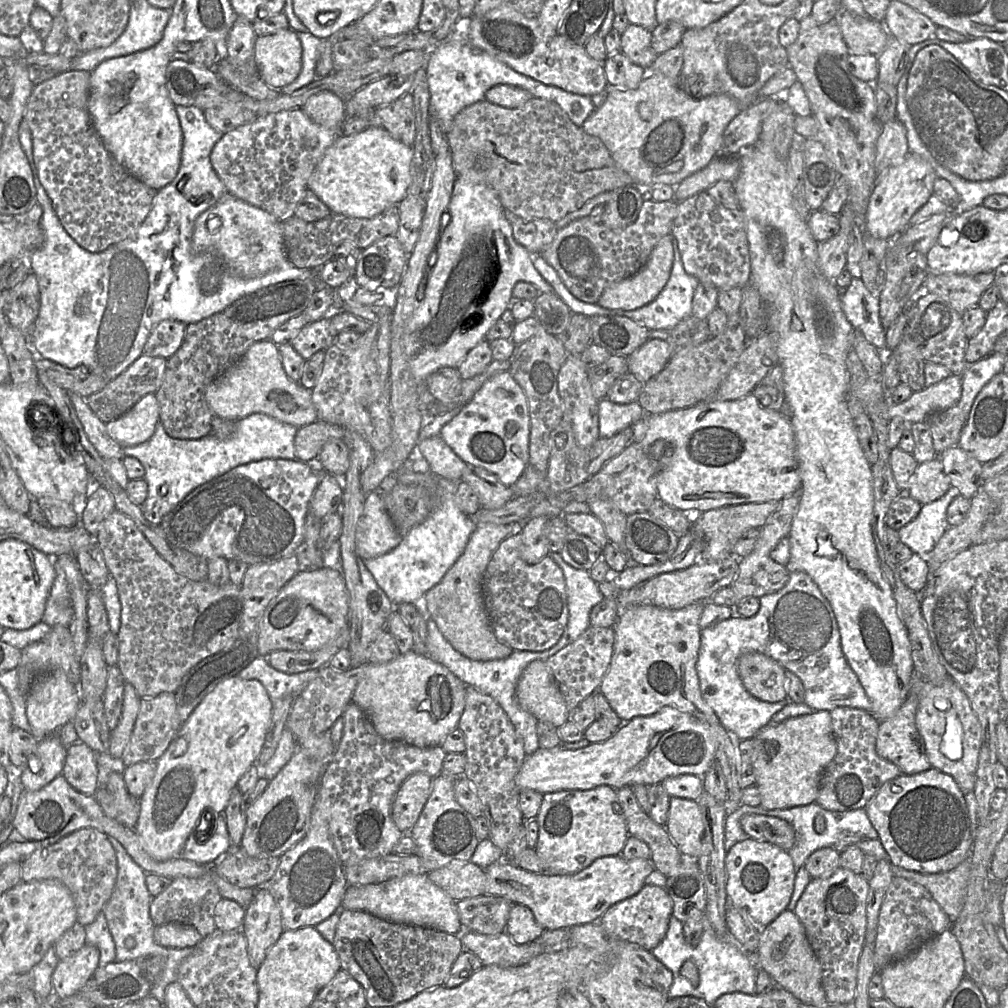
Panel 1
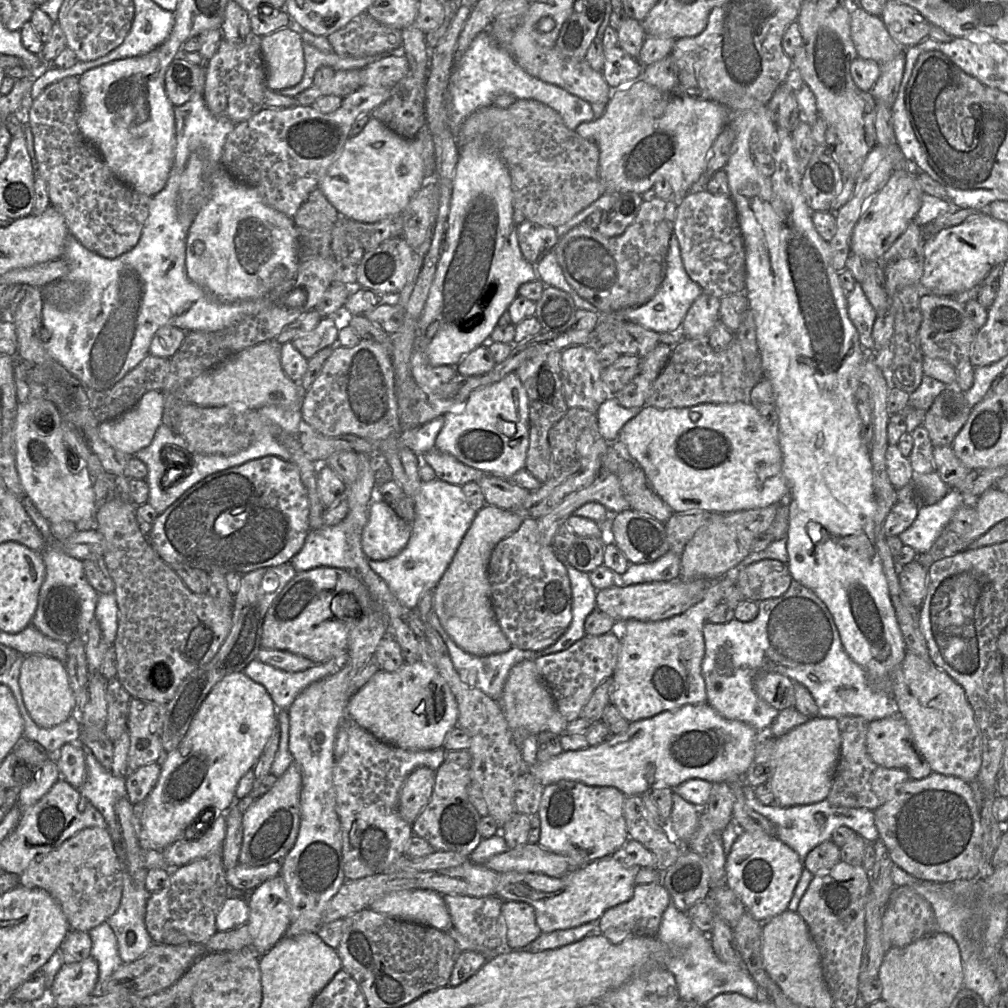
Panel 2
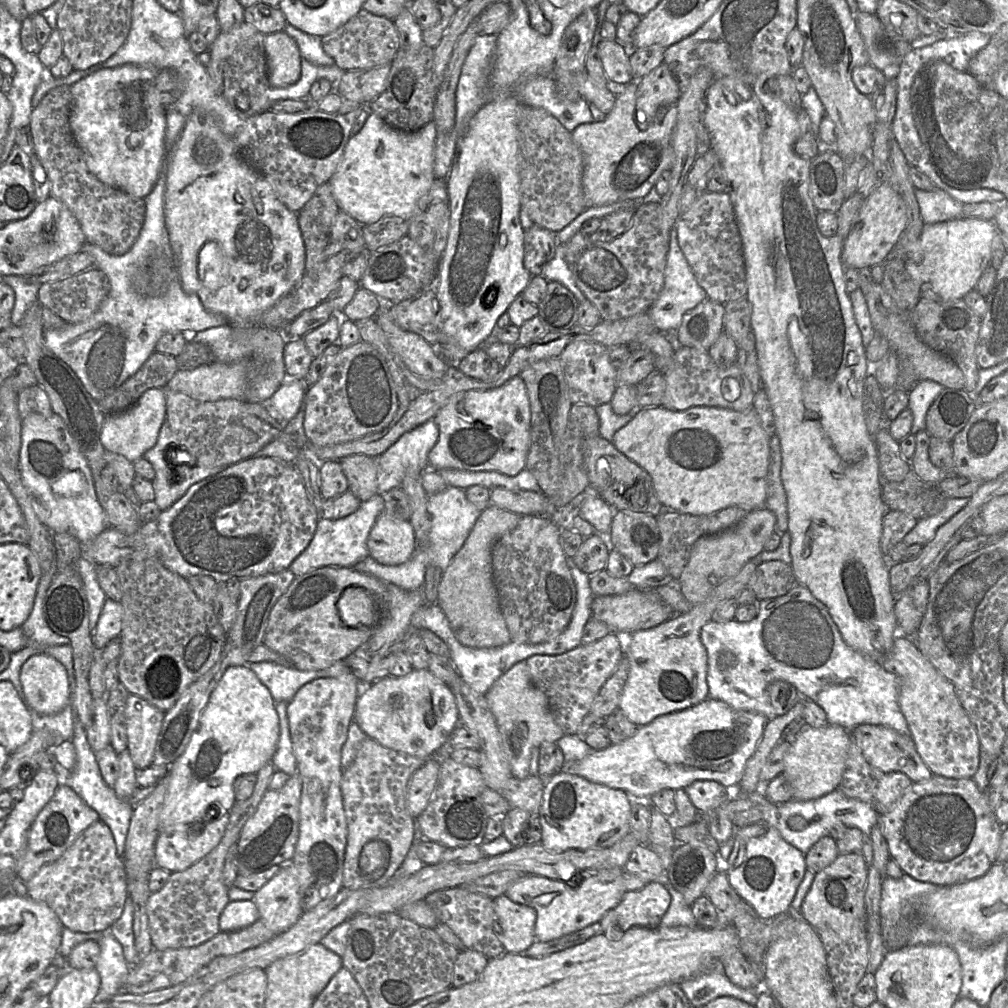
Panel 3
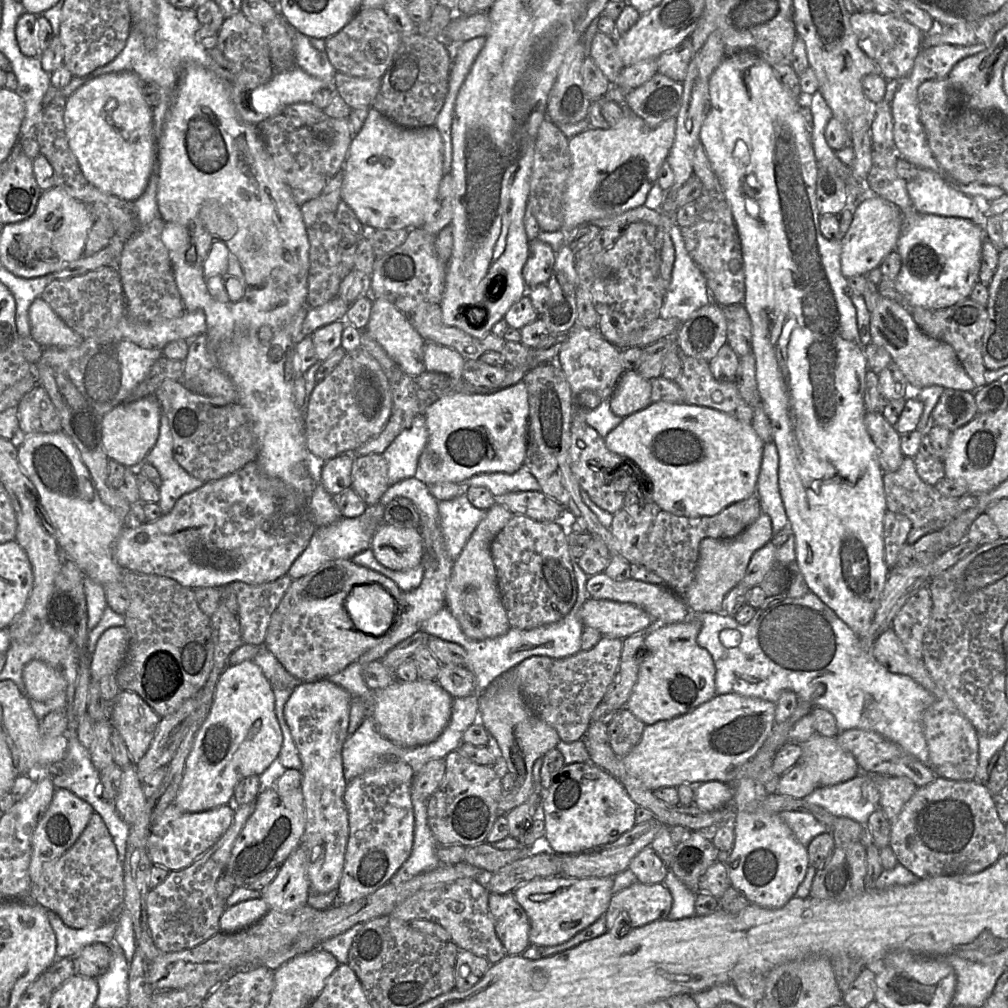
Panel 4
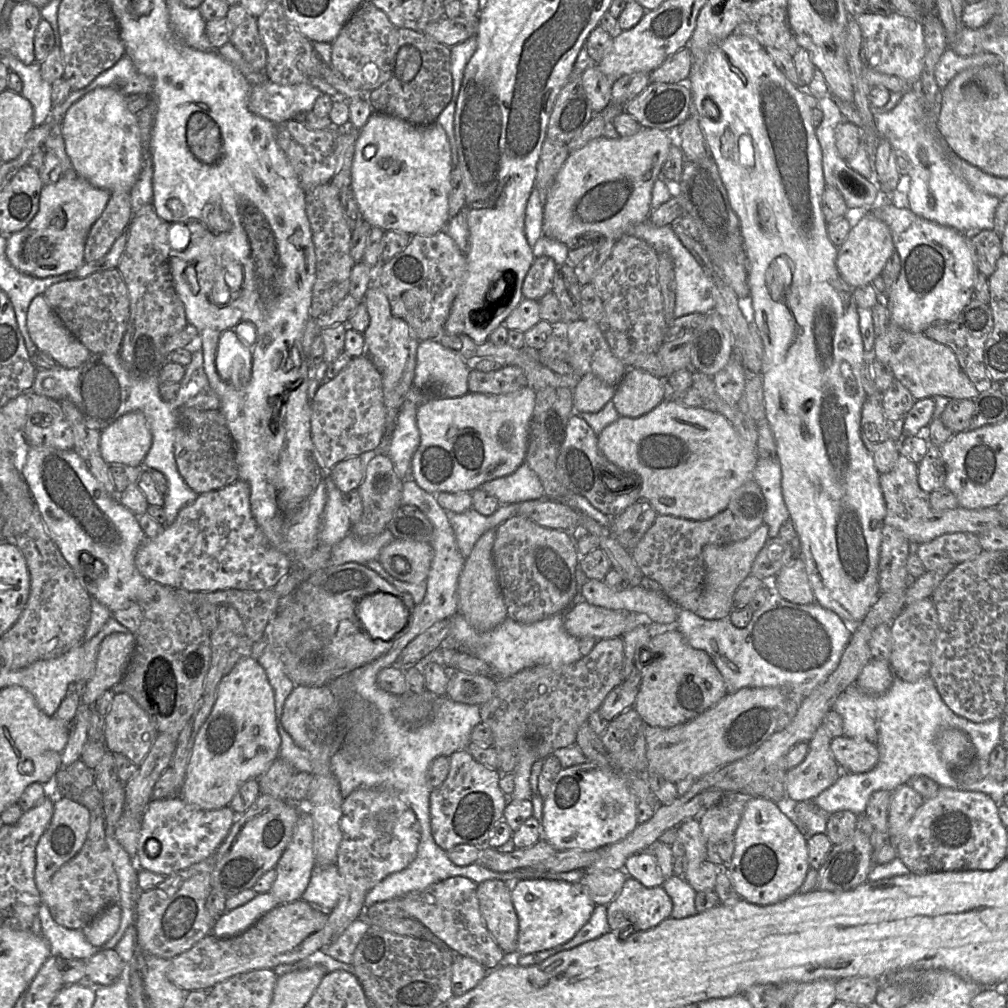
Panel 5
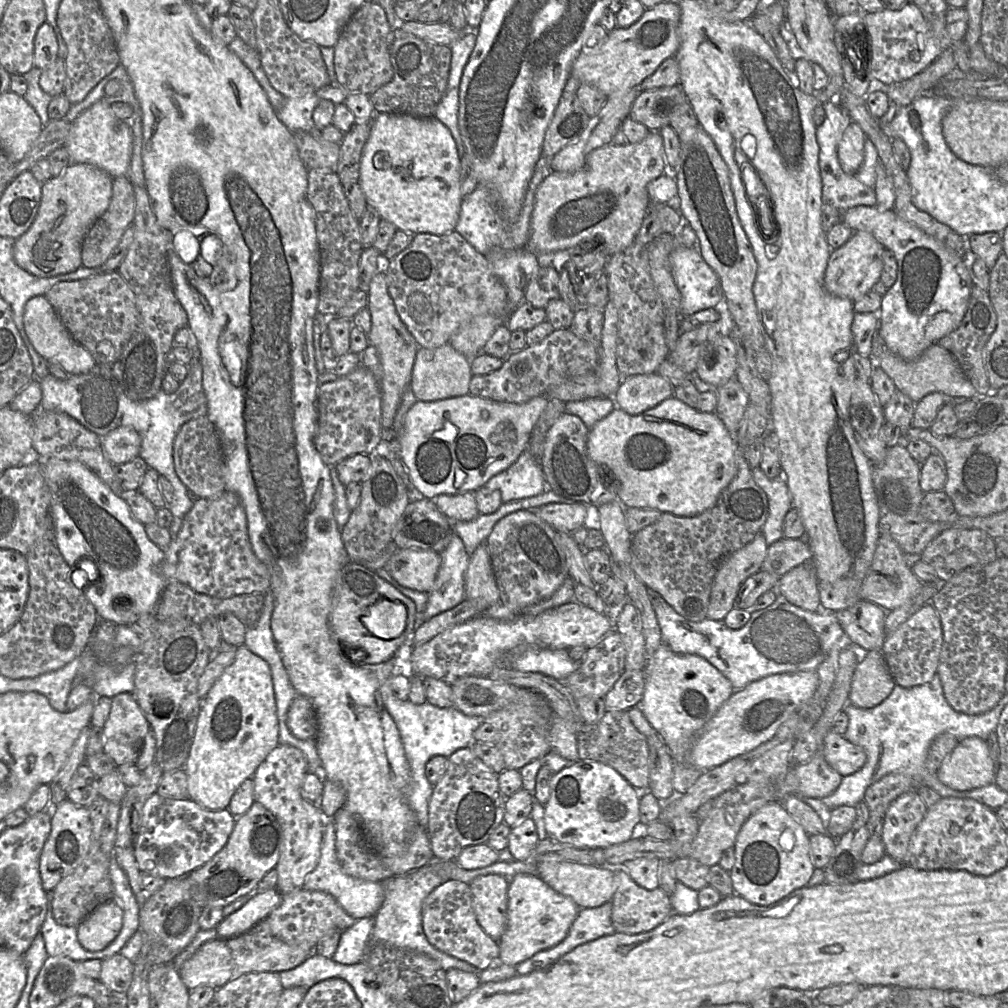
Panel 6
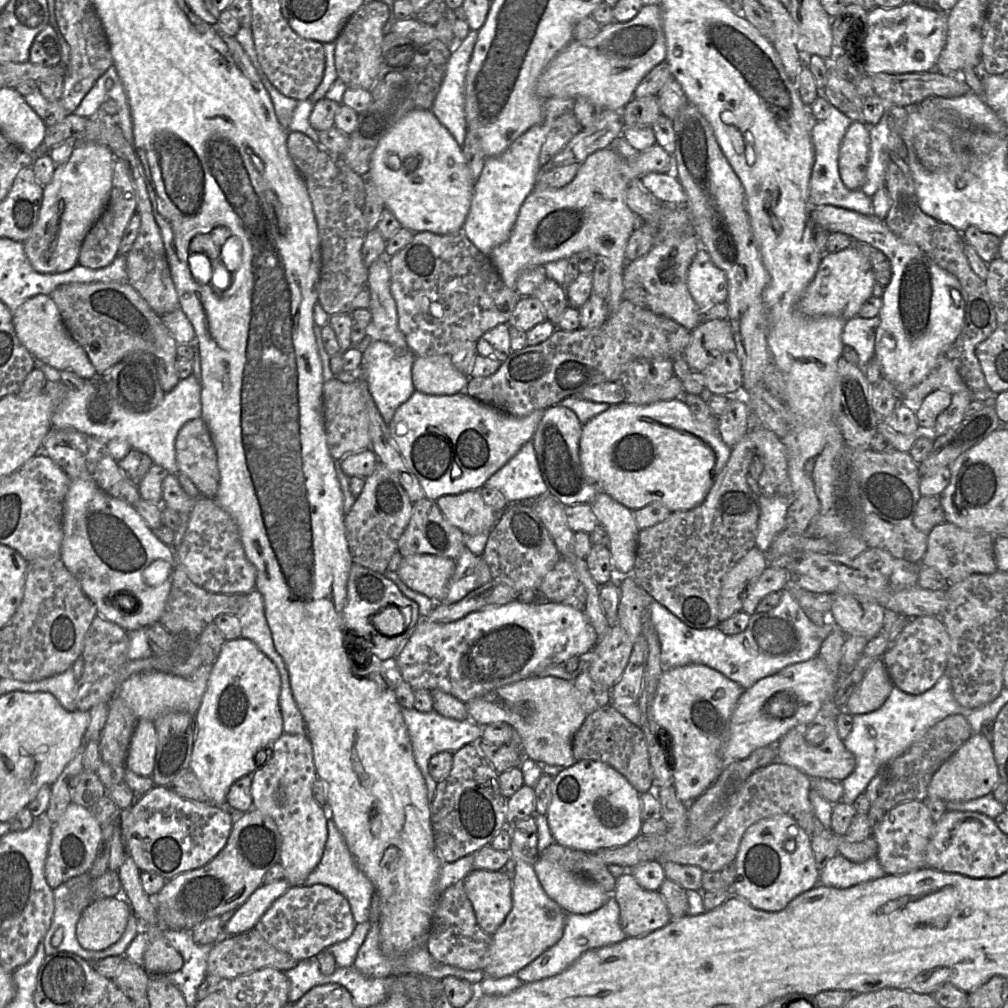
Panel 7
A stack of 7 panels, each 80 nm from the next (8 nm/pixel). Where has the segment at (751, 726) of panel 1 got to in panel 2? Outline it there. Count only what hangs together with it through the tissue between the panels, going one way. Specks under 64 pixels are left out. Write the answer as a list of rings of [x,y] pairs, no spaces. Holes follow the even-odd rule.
[[[794,579],[781,596],[758,602],[758,614],[755,619],[748,622],[732,619],[721,624],[706,622],[703,637],[705,654],[701,672],[705,682],[707,703],[724,718],[752,726],[757,731],[757,740],[766,732],[772,737],[780,737],[809,719],[794,707],[778,711],[762,700],[753,688],[753,679],[760,672],[779,673],[795,683],[802,684],[810,692],[821,717],[839,719],[843,716],[859,716],[867,721],[873,721],[897,713],[891,695],[876,689],[866,671],[845,651],[833,616],[826,604],[813,591]]]

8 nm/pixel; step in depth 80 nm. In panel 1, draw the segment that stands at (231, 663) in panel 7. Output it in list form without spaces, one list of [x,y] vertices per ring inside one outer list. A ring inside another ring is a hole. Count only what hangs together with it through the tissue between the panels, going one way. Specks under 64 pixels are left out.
[[[238,676],[227,679],[219,683],[211,692],[209,692],[201,703],[194,709],[188,719],[180,726],[174,739],[169,745],[165,753],[156,761],[156,772],[152,782],[144,791],[140,798],[140,814],[135,827],[135,832],[139,836],[141,846],[151,857],[159,861],[165,861],[170,859],[180,858],[185,843],[193,833],[194,830],[198,831],[198,827],[204,827],[205,817],[213,818],[214,821],[218,819],[218,816],[224,815],[224,810],[229,802],[231,791],[236,787],[239,779],[245,774],[245,772],[253,766],[262,750],[265,742],[266,734],[269,729],[272,717],[273,703],[264,688],[264,686],[257,680],[245,680]]]

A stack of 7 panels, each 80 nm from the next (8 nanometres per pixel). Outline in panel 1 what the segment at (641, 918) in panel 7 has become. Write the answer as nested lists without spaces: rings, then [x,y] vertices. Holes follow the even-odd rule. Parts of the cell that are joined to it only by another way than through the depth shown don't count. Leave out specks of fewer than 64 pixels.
[[[644,885],[634,896],[626,898],[609,907],[600,917],[600,924],[611,937],[636,943],[651,951],[665,938],[670,917],[672,916],[673,901],[666,888],[655,885]]]

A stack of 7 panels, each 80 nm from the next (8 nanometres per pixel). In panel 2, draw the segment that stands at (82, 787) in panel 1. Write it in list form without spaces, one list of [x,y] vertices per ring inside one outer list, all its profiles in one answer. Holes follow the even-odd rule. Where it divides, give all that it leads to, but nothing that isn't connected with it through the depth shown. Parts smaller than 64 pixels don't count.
[[[80,742],[76,744],[65,744],[55,759],[63,779],[74,788],[83,785],[87,777],[85,751]]]

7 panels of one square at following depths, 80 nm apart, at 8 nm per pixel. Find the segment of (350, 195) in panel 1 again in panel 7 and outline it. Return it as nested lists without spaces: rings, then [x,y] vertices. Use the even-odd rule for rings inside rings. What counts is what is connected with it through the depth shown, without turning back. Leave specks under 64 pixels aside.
[[[414,109],[398,120],[379,140],[371,157],[369,170],[365,175],[368,175],[370,180],[374,183],[384,201],[385,207],[394,214],[402,227],[412,231],[413,233],[424,231],[438,235],[453,235],[463,233],[462,228],[470,209],[475,181],[473,180],[470,170],[467,166],[462,148],[458,145],[447,128],[439,122],[431,110]]]

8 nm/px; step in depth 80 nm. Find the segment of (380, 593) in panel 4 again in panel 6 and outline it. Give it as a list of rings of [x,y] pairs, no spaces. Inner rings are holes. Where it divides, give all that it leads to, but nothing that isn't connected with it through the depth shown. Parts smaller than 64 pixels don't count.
[[[383,599],[370,606],[361,619],[374,636],[390,640],[404,631],[408,613],[406,606],[400,601]]]

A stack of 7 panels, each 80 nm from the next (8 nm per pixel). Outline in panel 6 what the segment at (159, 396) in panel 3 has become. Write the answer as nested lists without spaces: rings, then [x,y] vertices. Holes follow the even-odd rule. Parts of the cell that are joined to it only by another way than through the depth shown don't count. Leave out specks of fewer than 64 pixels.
[[[132,427],[117,428],[102,437],[102,445],[108,460],[113,464],[123,464],[139,456],[142,439]]]

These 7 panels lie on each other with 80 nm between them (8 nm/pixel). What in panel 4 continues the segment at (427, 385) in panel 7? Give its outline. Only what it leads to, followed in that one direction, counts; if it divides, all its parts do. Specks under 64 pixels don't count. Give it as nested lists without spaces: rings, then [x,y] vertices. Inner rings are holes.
[[[425,342],[424,363],[427,372],[443,373],[456,380],[463,378],[465,359],[449,347]]]

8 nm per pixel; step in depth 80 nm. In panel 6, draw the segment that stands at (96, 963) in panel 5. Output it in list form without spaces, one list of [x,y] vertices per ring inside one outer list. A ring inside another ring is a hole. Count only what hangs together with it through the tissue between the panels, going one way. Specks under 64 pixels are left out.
[[[121,954],[102,960],[99,980],[110,990],[126,993],[131,985],[134,962]]]

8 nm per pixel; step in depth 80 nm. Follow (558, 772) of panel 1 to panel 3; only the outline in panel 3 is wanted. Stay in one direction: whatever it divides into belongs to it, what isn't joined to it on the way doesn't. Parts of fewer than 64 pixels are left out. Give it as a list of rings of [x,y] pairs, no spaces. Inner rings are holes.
[[[707,698],[689,708],[656,717],[619,744],[591,751],[581,760],[565,762],[561,771],[623,790],[637,800],[648,799],[661,789],[685,788],[696,780],[716,781],[733,789],[738,786],[767,721],[762,714],[735,710],[723,701]]]

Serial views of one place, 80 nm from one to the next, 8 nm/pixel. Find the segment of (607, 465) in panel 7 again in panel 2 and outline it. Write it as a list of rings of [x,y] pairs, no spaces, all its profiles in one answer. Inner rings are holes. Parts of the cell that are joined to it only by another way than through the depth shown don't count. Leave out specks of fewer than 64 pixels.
[[[750,403],[698,404],[689,408],[659,409],[644,406],[640,412],[628,421],[619,433],[617,442],[625,453],[645,472],[652,489],[674,511],[678,513],[717,512],[729,513],[741,510],[763,508],[771,504],[780,504],[789,498],[789,488],[783,475],[783,454],[779,442],[778,426],[770,425]]]

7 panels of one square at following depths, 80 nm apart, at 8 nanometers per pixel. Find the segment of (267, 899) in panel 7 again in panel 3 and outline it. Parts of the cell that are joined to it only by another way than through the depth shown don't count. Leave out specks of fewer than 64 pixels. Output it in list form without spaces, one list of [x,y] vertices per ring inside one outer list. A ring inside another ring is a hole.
[[[253,900],[229,901],[219,918],[222,932],[233,932],[248,927],[260,919]]]

